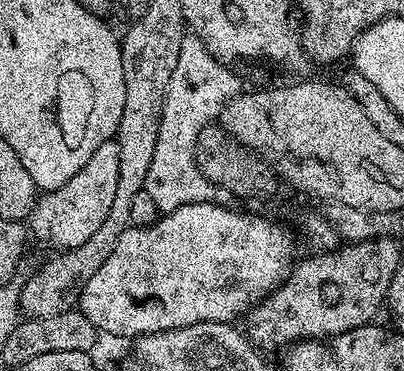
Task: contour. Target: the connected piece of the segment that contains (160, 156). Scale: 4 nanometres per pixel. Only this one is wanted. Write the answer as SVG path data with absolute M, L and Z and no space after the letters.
M186 33L179 48L175 72L171 72L171 80L167 84L159 140L155 140L155 156L145 177L145 191L150 194L155 208L161 214L170 214L175 212L175 208L196 202L210 202L229 210L238 209L239 199L227 192L227 188L219 188L214 182L208 182L197 166L195 156L195 144L201 129L220 115L230 98L242 93L240 80L229 70L232 69L228 65L210 56L196 34Z

